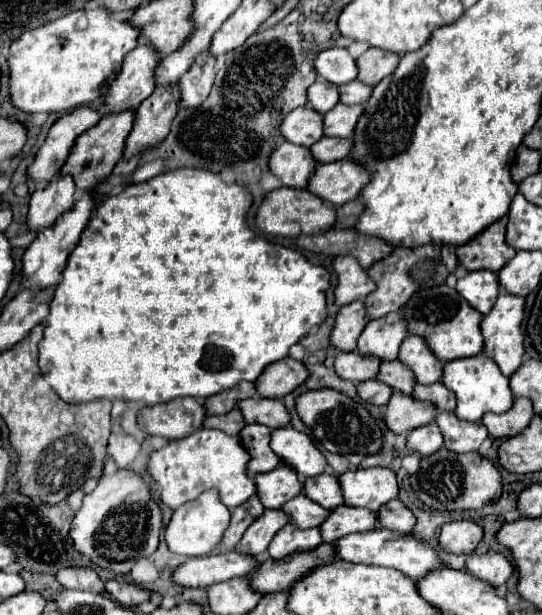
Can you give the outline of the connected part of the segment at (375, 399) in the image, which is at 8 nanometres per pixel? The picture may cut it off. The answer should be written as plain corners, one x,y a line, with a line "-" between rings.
376,378
358,384
358,396
360,396
364,402
368,402
368,404
384,406
384,404
388,404
388,400
390,400
392,394
394,394
394,390
392,390
388,384
376,380

